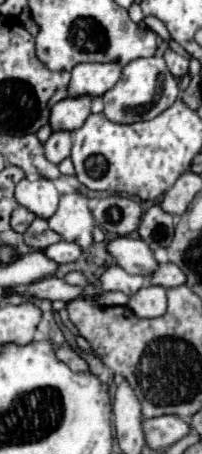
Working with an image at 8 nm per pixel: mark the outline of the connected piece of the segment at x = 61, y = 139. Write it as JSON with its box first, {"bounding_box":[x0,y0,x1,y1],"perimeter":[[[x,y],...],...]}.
{"bounding_box":[44,131,72,163],"perimeter":[[[54,131],[44,145],[46,145],[46,157],[50,157],[50,161],[54,163],[60,163],[62,159],[70,157],[72,135],[68,131]]]}

